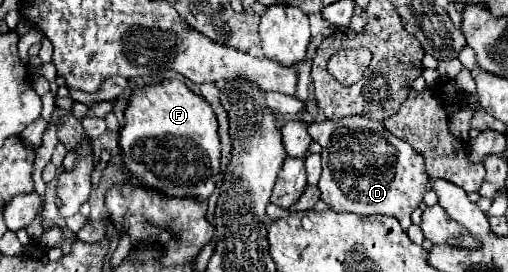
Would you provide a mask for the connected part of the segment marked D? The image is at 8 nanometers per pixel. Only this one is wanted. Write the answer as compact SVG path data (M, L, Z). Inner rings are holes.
M346 116L340 120L322 120L314 122L308 128L310 136L322 146L322 176L318 182L318 188L322 192L322 200L330 204L336 212L352 212L358 216L370 216L370 214L386 214L394 216L404 230L408 230L410 214L418 204L422 202L422 196L426 190L430 190L430 176L426 174L422 156L414 152L406 142L392 136L384 130L382 122L370 122L366 118L358 116ZM356 156L364 156L364 162L358 162Z

